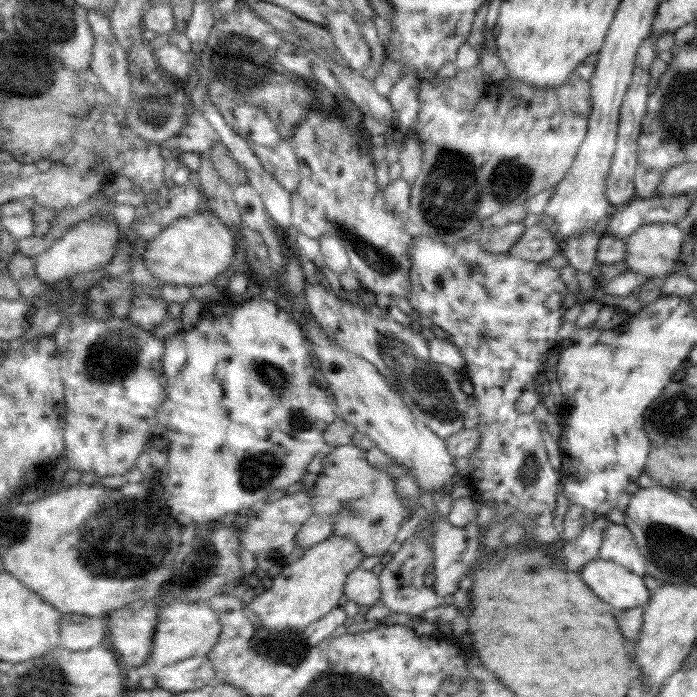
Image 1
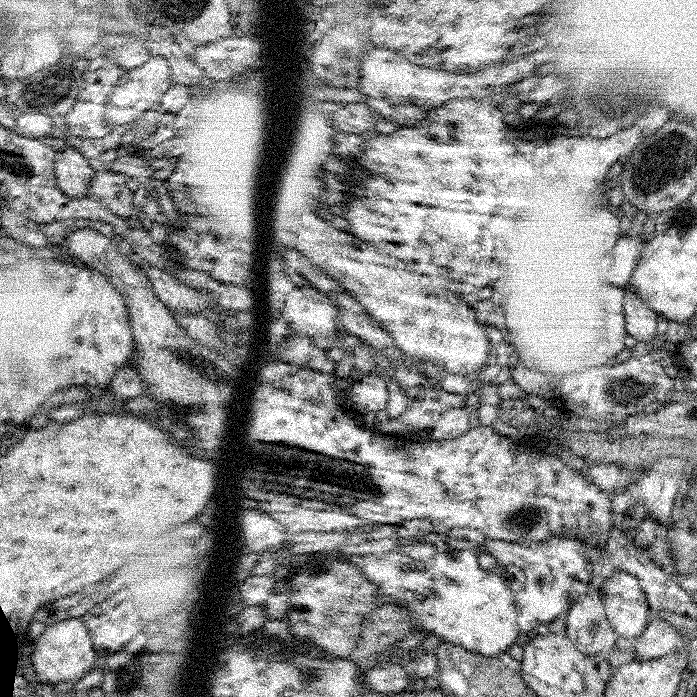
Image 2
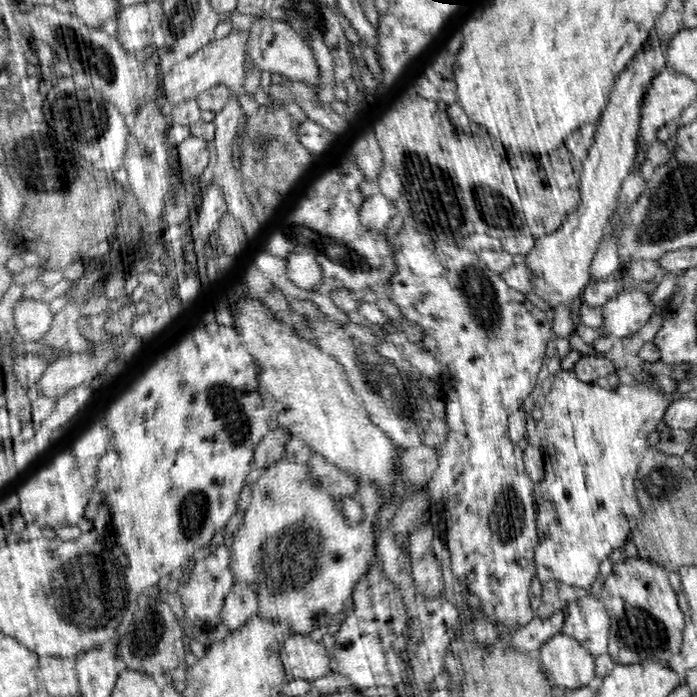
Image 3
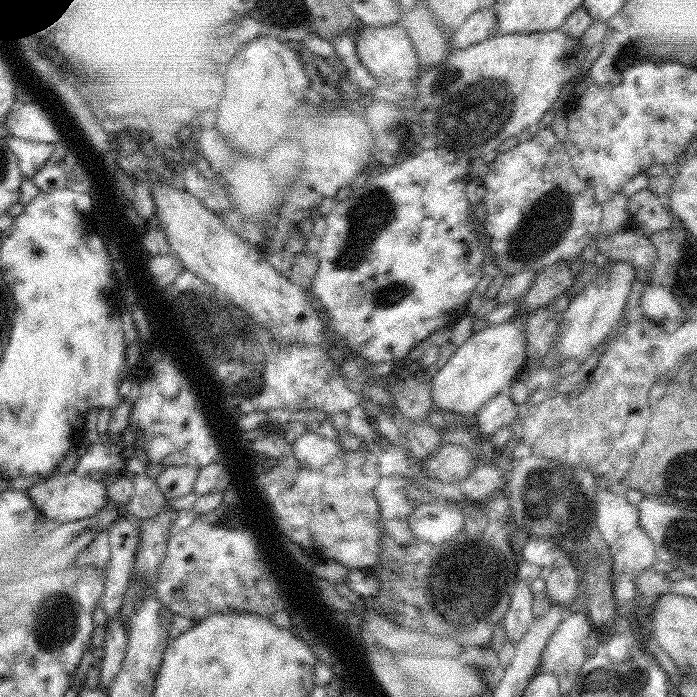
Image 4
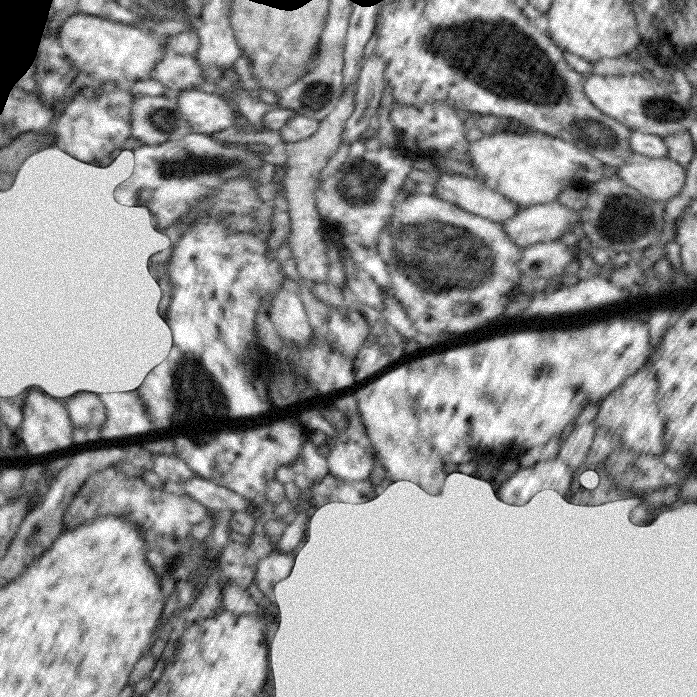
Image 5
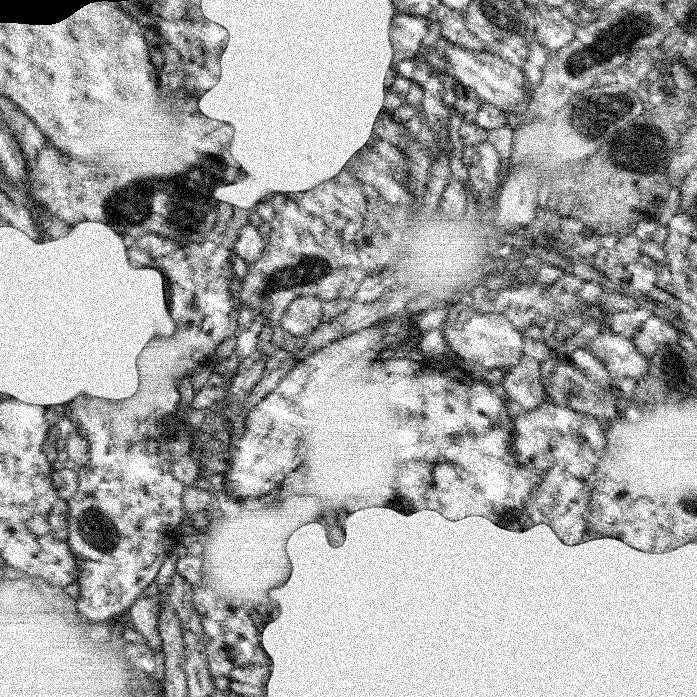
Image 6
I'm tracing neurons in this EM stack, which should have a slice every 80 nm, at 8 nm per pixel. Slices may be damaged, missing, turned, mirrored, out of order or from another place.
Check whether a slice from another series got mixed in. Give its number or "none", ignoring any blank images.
none

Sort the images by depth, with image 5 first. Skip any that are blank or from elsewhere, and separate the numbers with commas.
5, 2, 6, 3, 1, 4

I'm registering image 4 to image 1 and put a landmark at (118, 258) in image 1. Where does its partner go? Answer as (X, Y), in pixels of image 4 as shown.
(564, 313)

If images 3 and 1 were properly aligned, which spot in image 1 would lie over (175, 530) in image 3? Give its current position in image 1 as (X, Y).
(232, 482)

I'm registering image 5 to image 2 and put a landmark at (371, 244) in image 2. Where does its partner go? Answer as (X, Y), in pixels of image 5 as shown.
(430, 444)

